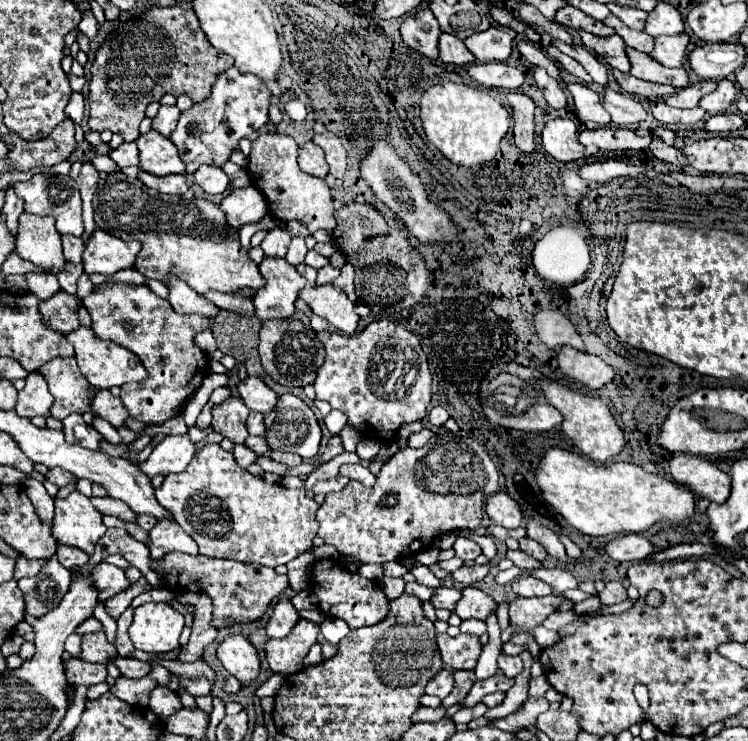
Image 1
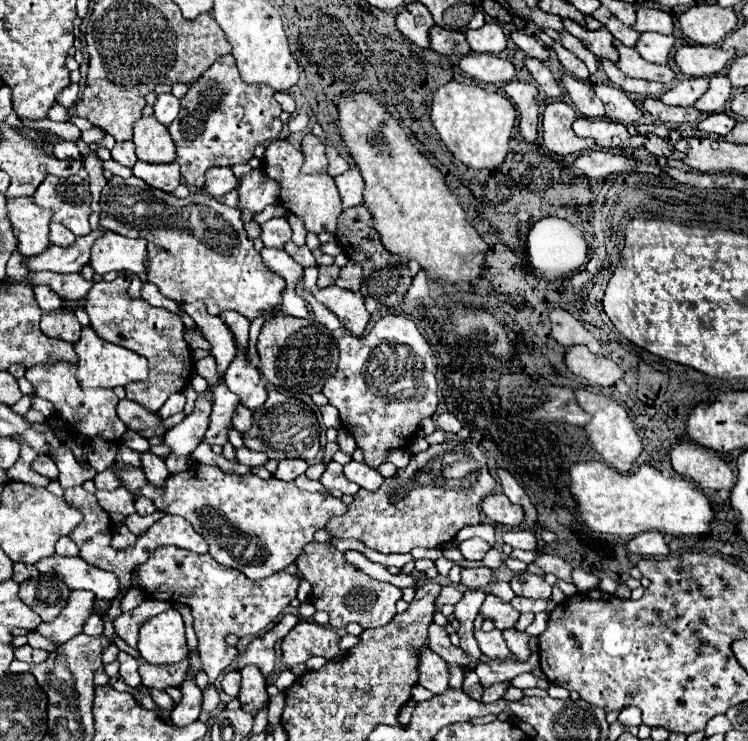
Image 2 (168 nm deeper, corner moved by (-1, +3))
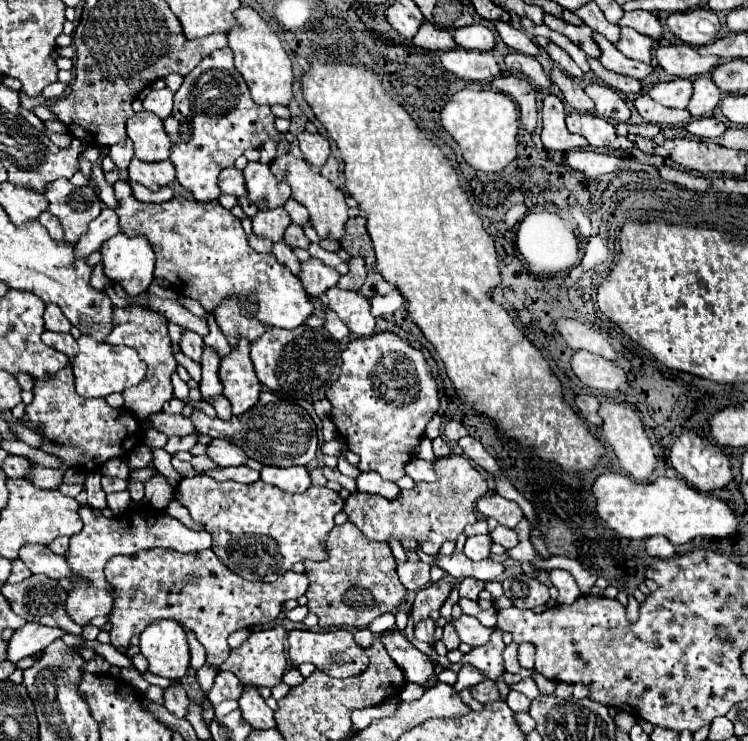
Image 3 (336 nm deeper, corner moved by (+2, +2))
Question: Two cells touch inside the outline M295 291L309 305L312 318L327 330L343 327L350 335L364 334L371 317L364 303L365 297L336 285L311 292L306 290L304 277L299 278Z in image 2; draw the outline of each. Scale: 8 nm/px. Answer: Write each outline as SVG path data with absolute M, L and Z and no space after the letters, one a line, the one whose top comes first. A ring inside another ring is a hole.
M300 277L297 285L295 287L296 293L299 294L300 298L303 298L307 305L309 305L310 314L317 323L320 323L321 326L324 326L329 331L338 330L340 327L343 327L343 324L340 323L340 319L332 310L328 309L326 305L322 304L316 300L316 297L313 295L313 292L306 290L304 285L304 277Z
M336 285L315 289L313 295L338 316L347 333L357 337L364 334L371 317L364 303L365 297Z

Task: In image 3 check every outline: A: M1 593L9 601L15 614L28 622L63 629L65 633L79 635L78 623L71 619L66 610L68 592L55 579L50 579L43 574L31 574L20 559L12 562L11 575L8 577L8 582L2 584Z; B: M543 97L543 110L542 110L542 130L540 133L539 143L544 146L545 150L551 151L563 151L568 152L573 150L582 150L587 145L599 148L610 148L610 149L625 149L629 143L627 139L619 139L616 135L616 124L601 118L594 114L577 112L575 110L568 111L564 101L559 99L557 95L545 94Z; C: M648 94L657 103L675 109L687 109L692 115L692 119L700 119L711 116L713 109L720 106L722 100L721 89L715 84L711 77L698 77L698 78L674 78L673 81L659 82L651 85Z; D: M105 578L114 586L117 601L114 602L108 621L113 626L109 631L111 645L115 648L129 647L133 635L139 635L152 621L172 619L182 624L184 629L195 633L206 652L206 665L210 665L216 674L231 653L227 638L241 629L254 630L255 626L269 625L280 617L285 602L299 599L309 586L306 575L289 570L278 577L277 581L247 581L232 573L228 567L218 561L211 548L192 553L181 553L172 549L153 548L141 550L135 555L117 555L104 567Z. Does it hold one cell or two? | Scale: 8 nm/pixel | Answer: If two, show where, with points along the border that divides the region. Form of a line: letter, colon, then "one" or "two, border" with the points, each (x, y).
A: two, border (31, 576), (27, 576), (16, 583), (8, 583)
B: two, border (567, 110), (565, 114), (566, 128), (570, 132), (580, 134), (589, 144)
C: two, border (693, 79), (693, 92), (686, 108)
D: one

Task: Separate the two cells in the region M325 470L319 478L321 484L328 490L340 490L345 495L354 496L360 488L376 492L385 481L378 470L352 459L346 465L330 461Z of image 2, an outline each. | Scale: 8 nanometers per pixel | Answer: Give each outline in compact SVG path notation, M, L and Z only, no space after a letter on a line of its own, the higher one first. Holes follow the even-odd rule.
M350 459L346 465L343 465L343 471L348 480L358 484L363 490L370 492L379 490L380 486L382 486L382 483L385 481L385 478L380 475L378 470L370 468L370 466L364 462L357 462L352 459Z
M330 461L327 464L326 471L323 472L319 481L328 490L340 490L343 494L354 496L360 490L360 486L348 480L344 475L343 465L339 462Z

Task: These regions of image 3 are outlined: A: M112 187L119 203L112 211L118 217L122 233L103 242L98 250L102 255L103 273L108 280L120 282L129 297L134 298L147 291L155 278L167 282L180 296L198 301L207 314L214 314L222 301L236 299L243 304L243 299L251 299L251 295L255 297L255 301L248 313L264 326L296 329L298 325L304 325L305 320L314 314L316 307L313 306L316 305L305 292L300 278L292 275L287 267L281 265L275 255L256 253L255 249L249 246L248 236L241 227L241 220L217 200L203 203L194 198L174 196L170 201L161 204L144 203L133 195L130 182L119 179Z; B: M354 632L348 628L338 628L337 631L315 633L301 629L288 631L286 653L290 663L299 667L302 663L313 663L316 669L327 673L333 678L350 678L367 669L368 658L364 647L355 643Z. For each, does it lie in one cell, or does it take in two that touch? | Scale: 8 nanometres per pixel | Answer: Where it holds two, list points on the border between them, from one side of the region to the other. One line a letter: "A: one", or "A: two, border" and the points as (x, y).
A: two, border (122, 233), (129, 236), (141, 235), (148, 242), (155, 256), (154, 277)
B: one

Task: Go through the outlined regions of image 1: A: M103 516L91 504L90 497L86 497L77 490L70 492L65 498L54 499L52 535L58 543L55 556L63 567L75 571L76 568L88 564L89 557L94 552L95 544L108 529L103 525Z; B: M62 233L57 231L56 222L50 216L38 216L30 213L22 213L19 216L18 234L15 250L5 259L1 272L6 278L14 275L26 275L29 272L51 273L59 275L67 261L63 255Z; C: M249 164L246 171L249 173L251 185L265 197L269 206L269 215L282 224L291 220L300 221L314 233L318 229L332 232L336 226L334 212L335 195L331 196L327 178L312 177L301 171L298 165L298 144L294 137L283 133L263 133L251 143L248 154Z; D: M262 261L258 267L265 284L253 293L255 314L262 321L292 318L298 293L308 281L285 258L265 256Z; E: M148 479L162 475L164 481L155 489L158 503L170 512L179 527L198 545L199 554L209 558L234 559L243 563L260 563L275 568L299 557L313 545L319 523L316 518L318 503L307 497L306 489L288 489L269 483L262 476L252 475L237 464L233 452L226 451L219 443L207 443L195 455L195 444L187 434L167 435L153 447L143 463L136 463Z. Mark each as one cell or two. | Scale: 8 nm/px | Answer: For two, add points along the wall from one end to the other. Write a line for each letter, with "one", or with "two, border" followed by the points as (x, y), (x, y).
A: two, border (58, 544), (76, 546), (90, 555)
B: two, border (15, 250), (22, 258), (33, 262), (44, 271)
C: one
D: one
E: two, border (195, 455), (183, 470), (171, 472), (164, 478)

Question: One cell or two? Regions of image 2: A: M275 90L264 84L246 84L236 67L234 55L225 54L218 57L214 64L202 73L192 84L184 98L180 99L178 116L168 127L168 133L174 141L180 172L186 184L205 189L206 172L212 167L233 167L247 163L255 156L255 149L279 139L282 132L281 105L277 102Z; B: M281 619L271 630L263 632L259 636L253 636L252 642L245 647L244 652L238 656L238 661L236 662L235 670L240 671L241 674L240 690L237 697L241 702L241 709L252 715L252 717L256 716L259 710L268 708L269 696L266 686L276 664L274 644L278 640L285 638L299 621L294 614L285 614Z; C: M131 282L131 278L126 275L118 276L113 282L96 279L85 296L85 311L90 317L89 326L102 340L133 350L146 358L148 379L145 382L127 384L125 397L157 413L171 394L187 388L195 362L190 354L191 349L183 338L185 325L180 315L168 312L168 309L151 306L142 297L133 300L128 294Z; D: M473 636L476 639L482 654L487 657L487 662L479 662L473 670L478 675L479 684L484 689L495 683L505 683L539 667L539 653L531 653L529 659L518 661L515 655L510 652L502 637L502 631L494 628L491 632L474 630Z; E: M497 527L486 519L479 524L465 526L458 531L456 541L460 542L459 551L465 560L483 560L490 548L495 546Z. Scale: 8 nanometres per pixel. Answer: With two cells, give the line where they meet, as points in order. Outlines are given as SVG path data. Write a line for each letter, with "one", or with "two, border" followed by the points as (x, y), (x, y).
A: one
B: two, border (239, 670), (251, 664), (267, 681)
C: one
D: two, border (487, 659), (510, 658), (516, 660)
E: two, border (460, 543), (464, 539), (477, 536), (482, 537), (492, 546)

